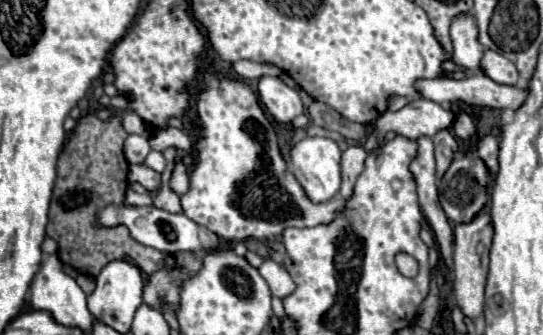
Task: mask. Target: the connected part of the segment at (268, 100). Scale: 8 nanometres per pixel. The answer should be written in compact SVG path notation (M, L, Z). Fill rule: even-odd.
M262 76L258 80L258 96L264 108L278 120L278 122L292 122L296 116L304 112L302 100L298 92L286 86L276 76Z

